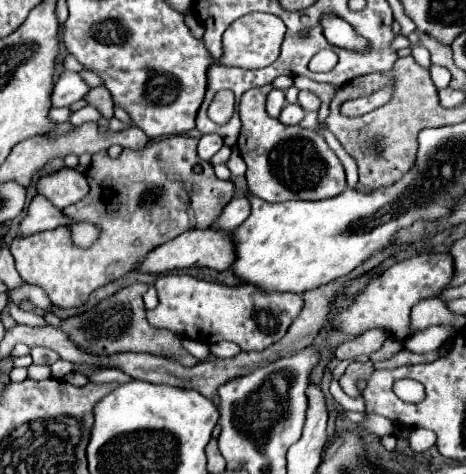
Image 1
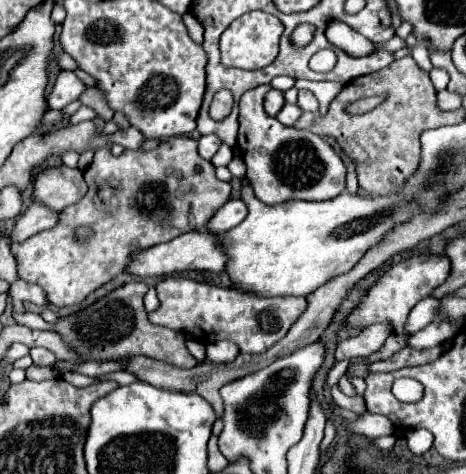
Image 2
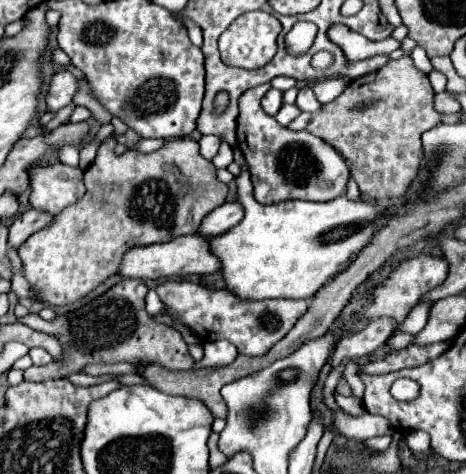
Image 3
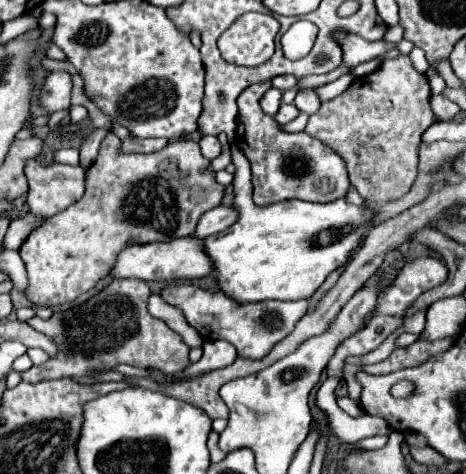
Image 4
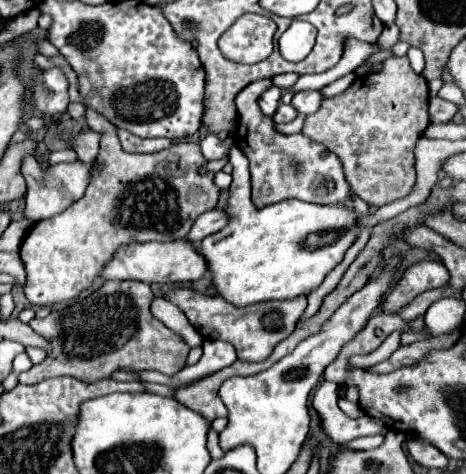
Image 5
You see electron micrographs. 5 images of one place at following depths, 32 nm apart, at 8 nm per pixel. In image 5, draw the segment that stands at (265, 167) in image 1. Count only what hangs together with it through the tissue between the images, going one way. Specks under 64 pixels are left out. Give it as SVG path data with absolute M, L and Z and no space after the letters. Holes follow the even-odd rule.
M258 80L248 84L238 96L238 126L234 134L234 144L250 160L252 172L252 202L256 208L264 208L274 202L288 198L298 198L316 204L336 204L350 198L350 184L346 182L342 162L334 152L324 148L320 142L308 140L304 134L280 134L272 126L272 118L264 116L258 106L258 98L272 86L270 80Z

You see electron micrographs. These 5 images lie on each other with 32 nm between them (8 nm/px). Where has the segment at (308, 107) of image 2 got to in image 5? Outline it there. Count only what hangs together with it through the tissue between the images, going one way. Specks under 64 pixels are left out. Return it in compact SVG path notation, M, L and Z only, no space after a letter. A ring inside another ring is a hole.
M304 90L304 92L296 92L292 106L300 112L300 114L314 114L322 104L322 94L318 90Z

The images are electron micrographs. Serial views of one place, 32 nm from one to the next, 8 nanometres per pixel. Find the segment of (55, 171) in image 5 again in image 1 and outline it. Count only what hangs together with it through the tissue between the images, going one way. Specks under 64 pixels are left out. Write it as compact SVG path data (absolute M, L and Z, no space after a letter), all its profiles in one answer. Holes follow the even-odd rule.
M64 168L56 174L44 176L38 182L38 194L46 196L56 208L66 208L80 202L88 194L88 182L86 176Z

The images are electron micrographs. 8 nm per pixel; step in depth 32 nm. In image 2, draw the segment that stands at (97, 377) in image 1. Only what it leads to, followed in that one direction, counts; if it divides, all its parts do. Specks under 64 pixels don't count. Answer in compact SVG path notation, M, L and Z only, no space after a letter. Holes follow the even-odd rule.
M126 371L107 373L99 376L98 380L99 381L113 380L118 382L120 386L128 385L135 381L139 381L138 378L136 378L133 374L130 374Z

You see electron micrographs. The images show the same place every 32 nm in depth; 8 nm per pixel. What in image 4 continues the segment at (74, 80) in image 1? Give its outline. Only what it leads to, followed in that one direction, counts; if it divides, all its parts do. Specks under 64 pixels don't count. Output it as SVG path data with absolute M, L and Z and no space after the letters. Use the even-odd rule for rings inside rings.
M58 70L58 72L50 72L44 90L40 94L40 100L46 112L52 114L70 106L70 94L72 94L72 78L68 72Z

